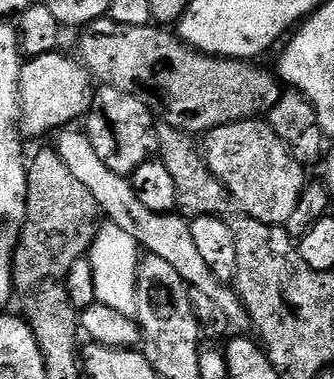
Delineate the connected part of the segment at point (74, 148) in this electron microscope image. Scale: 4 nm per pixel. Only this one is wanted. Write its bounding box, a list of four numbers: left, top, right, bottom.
[54,127,246,323]

